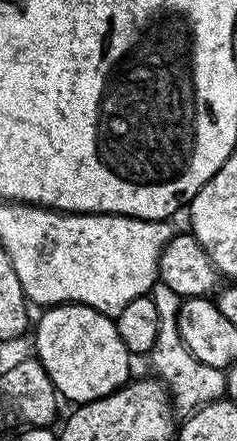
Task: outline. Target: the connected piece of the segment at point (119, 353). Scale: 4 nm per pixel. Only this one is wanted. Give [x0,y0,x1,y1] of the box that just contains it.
[34,304,132,405]

